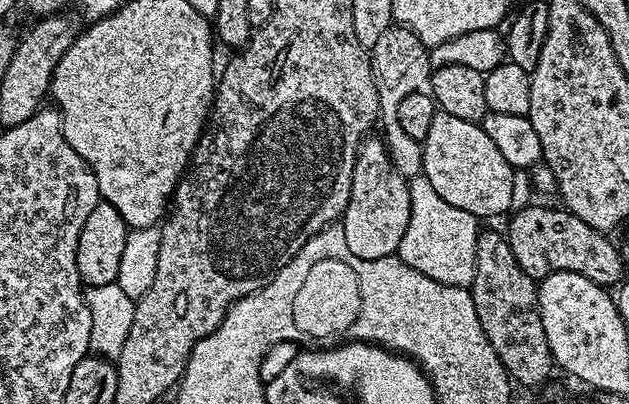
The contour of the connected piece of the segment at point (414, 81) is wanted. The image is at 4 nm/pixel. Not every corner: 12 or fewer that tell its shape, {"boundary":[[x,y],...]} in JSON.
{"boundary":[[392,25],[370,46],[381,137],[397,173],[424,172],[398,109],[432,76],[429,49]]}

